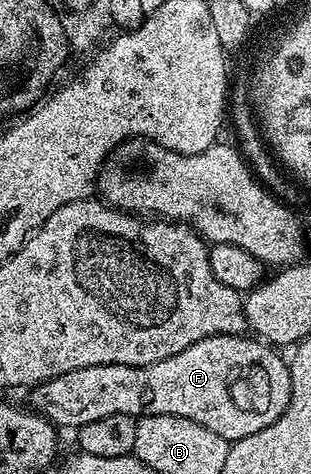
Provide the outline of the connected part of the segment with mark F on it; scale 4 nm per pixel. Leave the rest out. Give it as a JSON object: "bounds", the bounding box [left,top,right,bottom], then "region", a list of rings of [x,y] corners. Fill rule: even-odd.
{"bounds":[28,334,291,444],"region":[[[216,334],[155,364],[95,364],[91,368],[75,368],[75,372],[63,372],[63,376],[55,376],[49,382],[40,382],[38,386],[32,387],[28,391],[28,405],[58,428],[76,428],[91,424],[91,420],[116,414],[126,414],[135,419],[179,416],[183,420],[195,420],[195,424],[203,424],[203,428],[211,428],[211,432],[223,436],[232,444],[275,424],[291,400],[289,363],[276,353],[280,354],[272,345],[253,336]]]}

